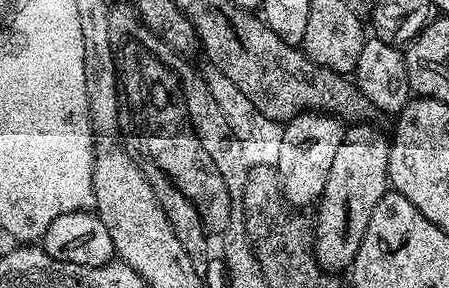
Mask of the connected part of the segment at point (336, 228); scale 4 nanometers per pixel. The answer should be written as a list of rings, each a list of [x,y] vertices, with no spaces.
[[[353,124],[346,129],[339,152],[335,152],[335,160],[331,163],[327,184],[315,206],[313,255],[323,269],[342,272],[352,267],[359,244],[363,244],[367,224],[371,224],[371,212],[375,212],[375,204],[379,204],[390,189],[389,144],[386,131],[384,134],[376,130],[373,124]]]

